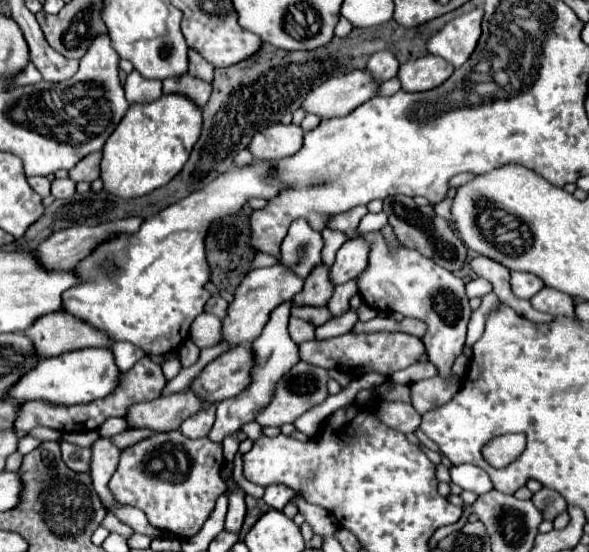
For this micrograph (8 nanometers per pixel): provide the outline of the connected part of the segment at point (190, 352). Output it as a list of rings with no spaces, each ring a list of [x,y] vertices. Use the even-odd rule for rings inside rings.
[[[186,341],[186,343],[180,347],[180,365],[182,365],[182,367],[194,365],[196,359],[198,359],[198,353],[200,353],[200,349],[198,349],[192,341]]]

